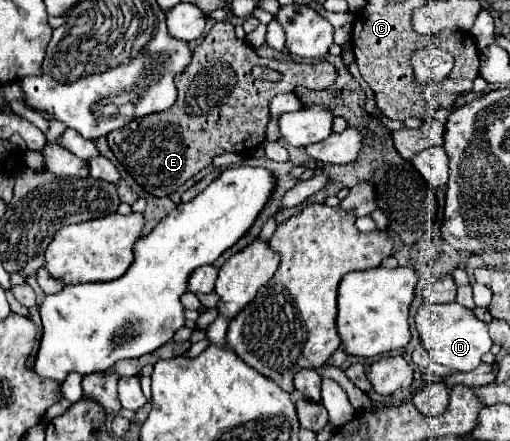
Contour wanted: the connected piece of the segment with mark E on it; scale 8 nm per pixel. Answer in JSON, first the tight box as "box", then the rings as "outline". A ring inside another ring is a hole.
{"box":[107,21,337,197],"outline":[[[219,21],[211,27],[211,31],[205,35],[201,45],[193,49],[193,59],[189,67],[177,75],[175,85],[179,91],[179,97],[175,105],[167,111],[153,113],[147,117],[133,119],[129,125],[111,131],[107,135],[107,143],[117,157],[117,161],[125,167],[125,171],[151,195],[155,197],[167,197],[175,193],[187,179],[197,175],[201,169],[211,165],[215,155],[221,153],[245,153],[247,139],[249,139],[249,155],[255,151],[255,147],[261,143],[265,135],[265,127],[269,121],[269,103],[277,93],[289,93],[293,87],[303,85],[309,89],[327,89],[335,83],[337,71],[331,63],[321,61],[315,65],[305,63],[293,63],[293,61],[275,61],[275,59],[263,59],[255,53],[253,47],[245,39],[239,39],[233,31],[233,25],[229,21]],[[255,65],[271,67],[283,73],[283,81],[269,83],[269,81],[255,81],[251,77],[251,69]]]}

